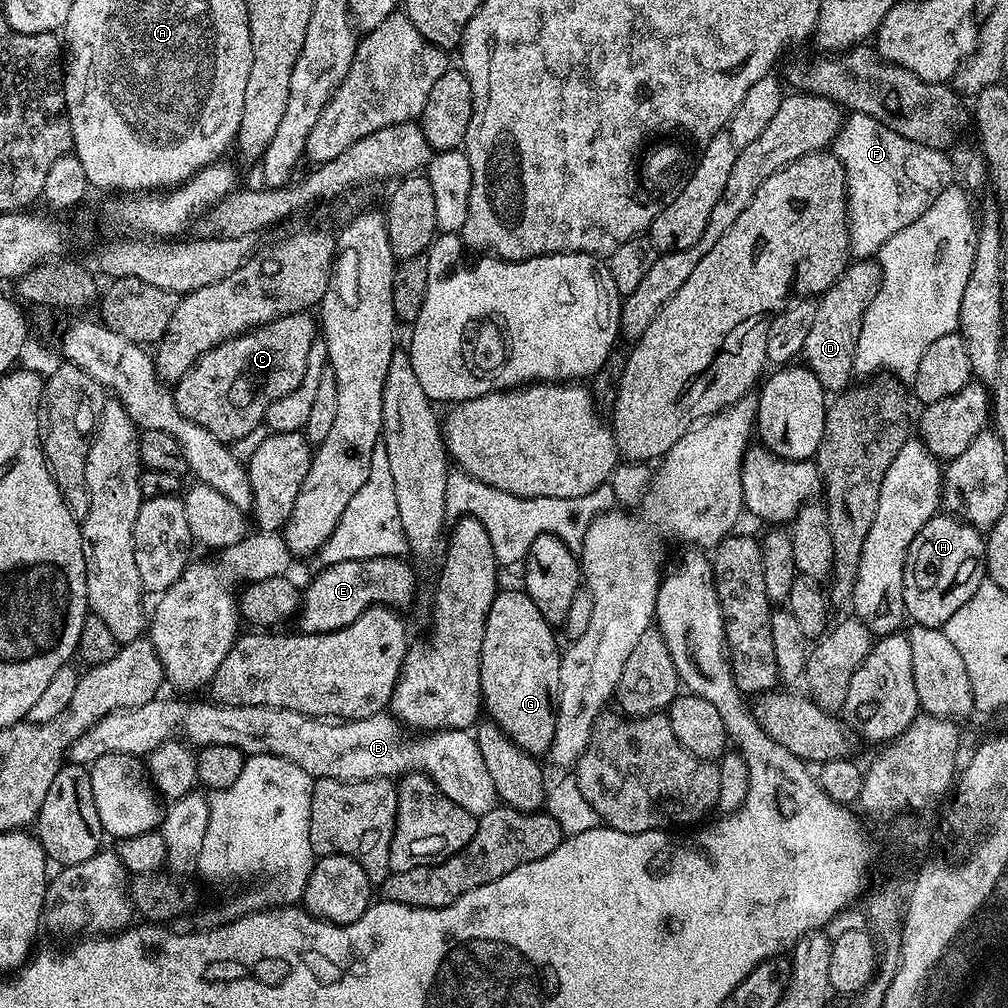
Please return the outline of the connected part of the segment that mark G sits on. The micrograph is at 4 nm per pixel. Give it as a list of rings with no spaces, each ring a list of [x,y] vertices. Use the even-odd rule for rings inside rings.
[[[523,590],[497,591],[486,618],[480,655],[480,694],[482,708],[522,750],[543,757],[554,736],[558,702],[558,670],[562,655],[556,645],[553,625],[538,614],[538,606]]]

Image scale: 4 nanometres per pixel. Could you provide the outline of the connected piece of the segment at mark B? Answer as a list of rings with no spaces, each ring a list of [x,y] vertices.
[[[157,698],[142,706],[106,714],[106,718],[94,722],[94,726],[72,744],[67,759],[73,764],[90,766],[102,758],[102,754],[144,758],[167,740],[177,739],[197,749],[234,746],[242,750],[245,757],[270,754],[286,758],[294,762],[294,766],[302,766],[306,774],[322,780],[399,778],[409,772],[422,772],[436,783],[446,798],[477,818],[485,816],[498,804],[494,778],[490,778],[486,762],[482,762],[482,750],[478,750],[475,735],[468,730],[432,730],[427,735],[417,735],[420,736],[417,740],[404,740],[401,725],[388,714],[329,722],[285,708],[164,699]]]

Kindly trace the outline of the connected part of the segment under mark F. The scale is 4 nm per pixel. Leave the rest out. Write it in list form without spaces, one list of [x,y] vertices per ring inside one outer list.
[[[851,113],[841,123],[830,148],[844,167],[844,181],[848,187],[848,247],[856,258],[875,257],[880,248],[898,234],[898,230],[906,230],[910,222],[918,222],[918,218],[930,210],[934,198],[938,198],[938,194],[942,194],[942,190],[954,180],[954,169],[947,151],[910,142],[868,114]]]

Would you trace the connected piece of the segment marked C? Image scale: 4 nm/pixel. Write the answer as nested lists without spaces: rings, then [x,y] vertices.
[[[307,311],[291,312],[288,316],[279,316],[279,318],[271,320],[268,324],[261,324],[259,328],[252,328],[250,331],[242,333],[241,336],[224,340],[218,346],[211,348],[210,351],[202,353],[194,367],[174,385],[176,405],[180,413],[196,422],[198,426],[210,430],[210,434],[214,434],[214,438],[225,442],[239,442],[243,440],[246,434],[256,432],[264,424],[264,415],[269,406],[275,400],[286,398],[286,394],[290,394],[290,390],[294,390],[298,386],[298,382],[302,382],[302,374],[306,374],[306,358],[310,358],[310,346],[318,338],[317,321],[313,317],[311,320],[308,316],[311,315]]]

